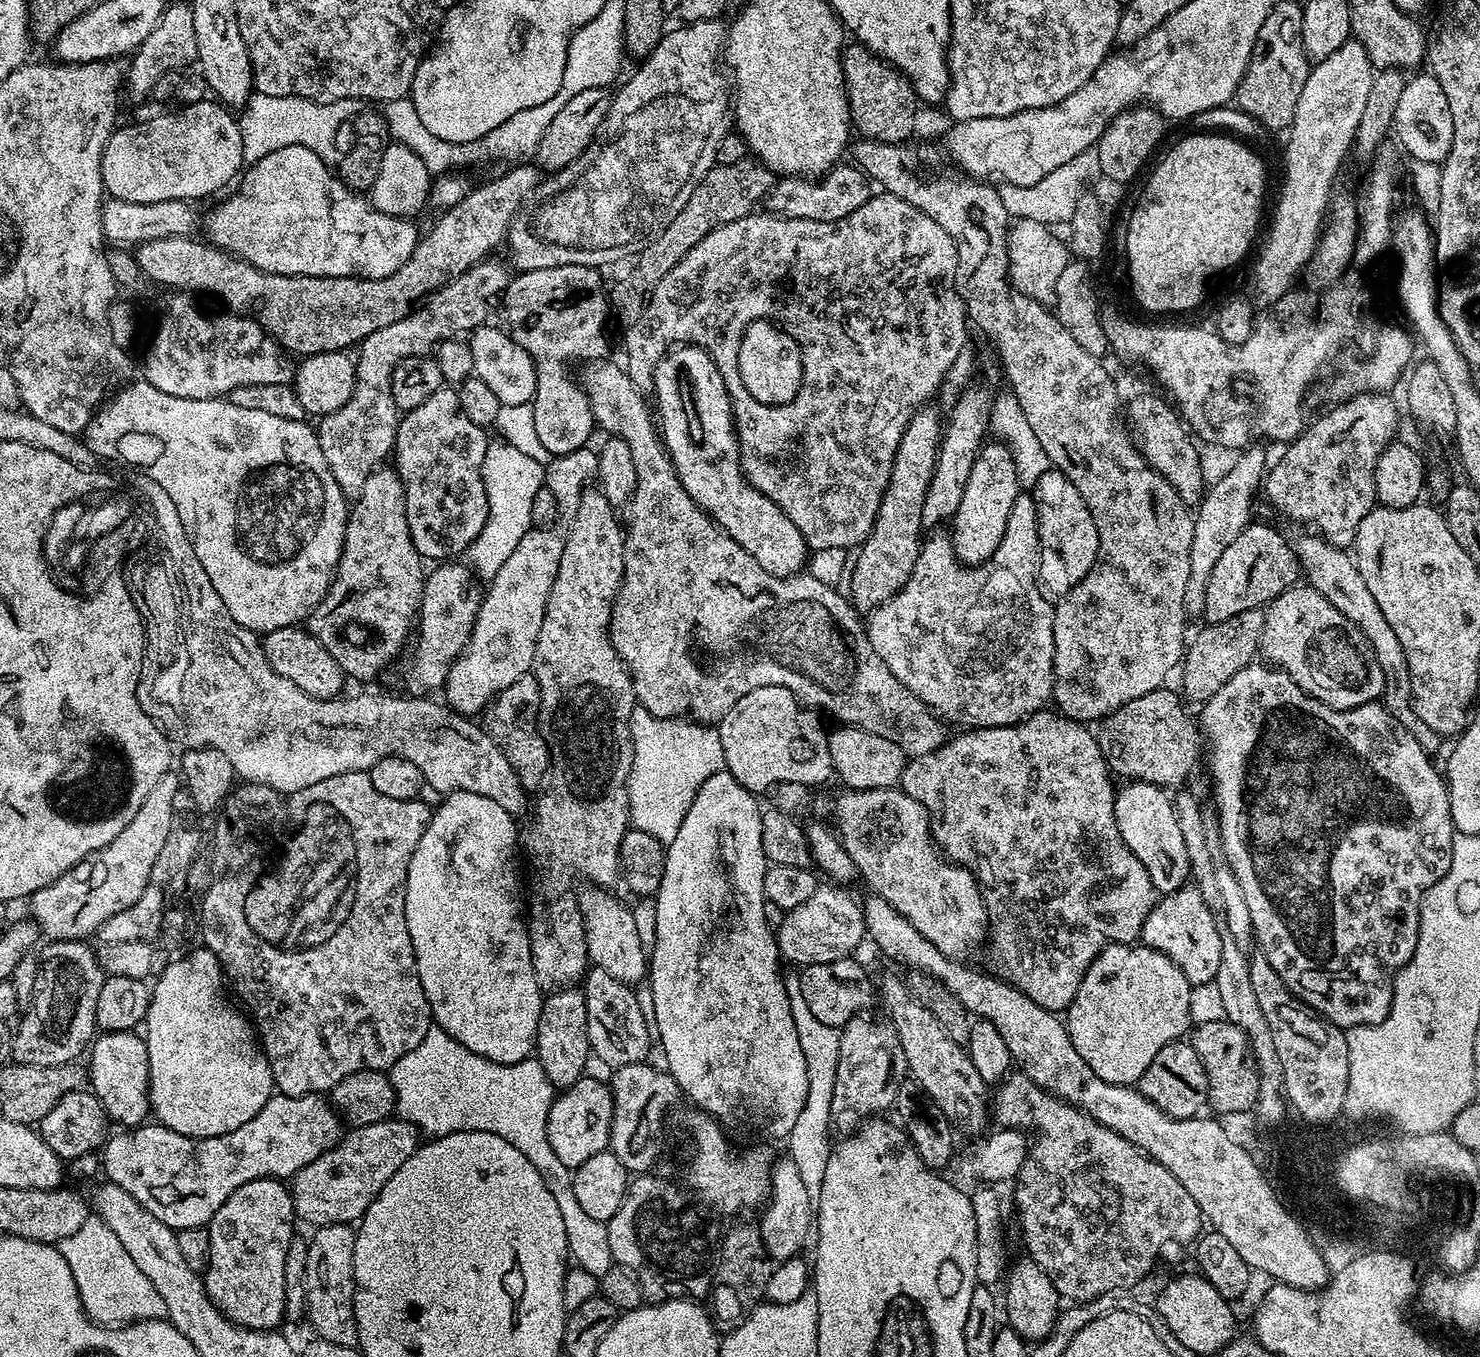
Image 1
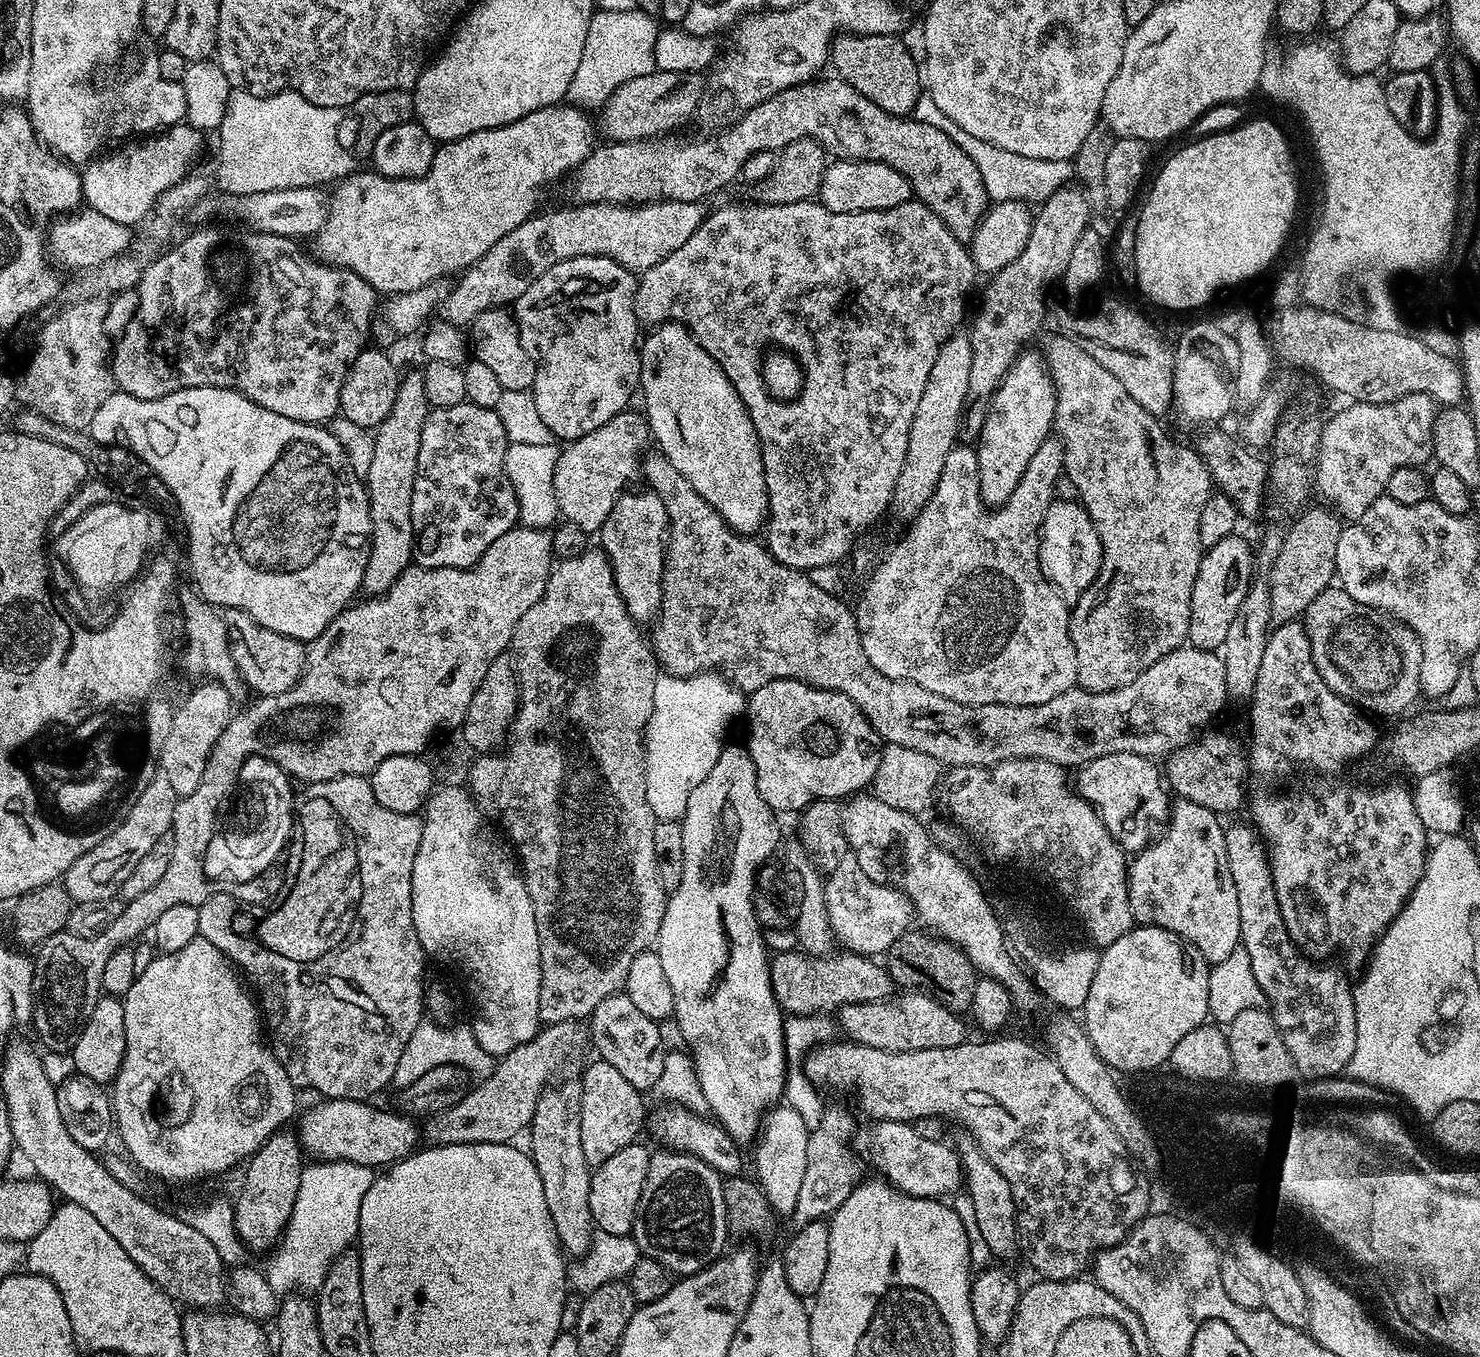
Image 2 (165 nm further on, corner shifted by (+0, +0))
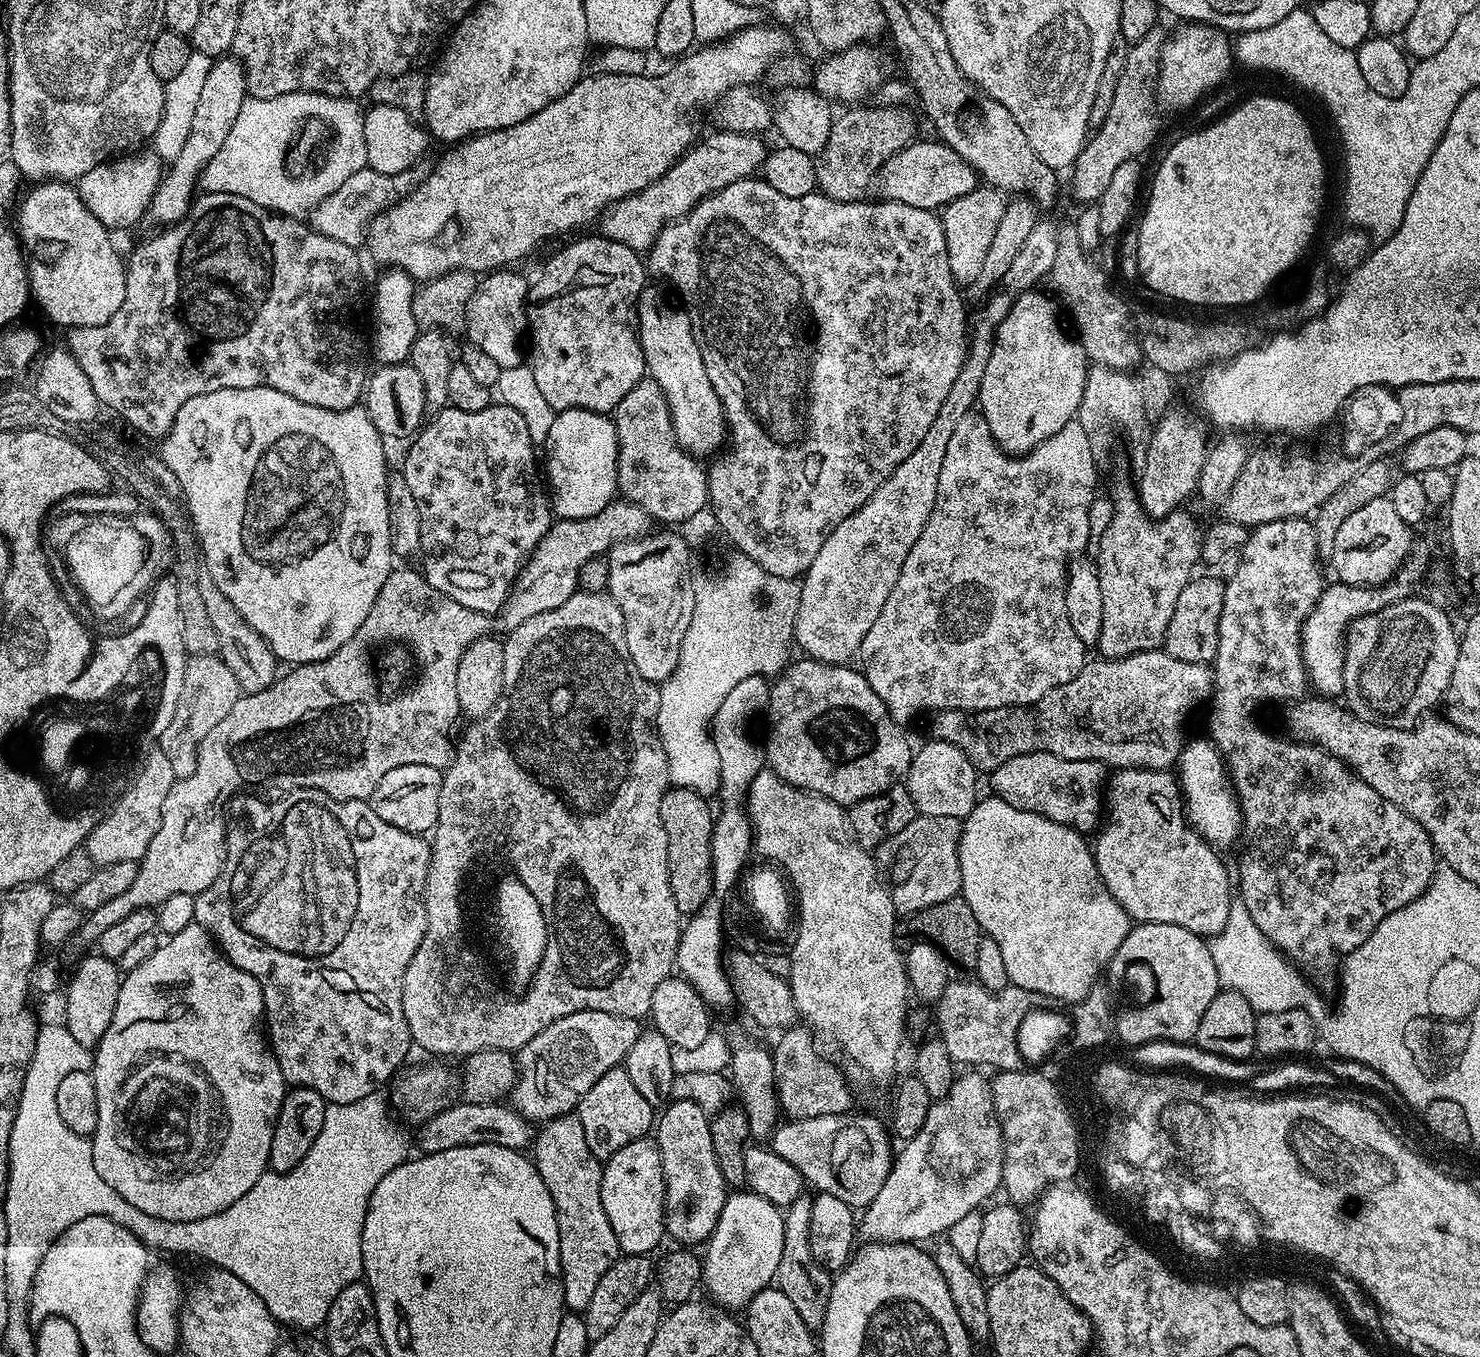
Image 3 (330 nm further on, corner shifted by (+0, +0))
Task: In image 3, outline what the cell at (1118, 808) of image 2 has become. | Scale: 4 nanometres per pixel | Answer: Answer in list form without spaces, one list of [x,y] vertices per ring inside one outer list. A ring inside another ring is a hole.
[[[1045,752],[1018,754],[1002,762],[1002,766],[991,769],[990,776],[994,795],[999,800],[1010,802],[1010,806],[1018,806],[1018,810],[1042,814],[1081,834],[1095,833],[1101,823],[1106,768],[1098,760],[1059,760],[1054,754]]]

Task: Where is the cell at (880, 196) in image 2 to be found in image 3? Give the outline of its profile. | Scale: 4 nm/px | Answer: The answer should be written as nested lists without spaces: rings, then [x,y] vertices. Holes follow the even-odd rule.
[[[939,138],[932,140],[917,139],[902,149],[881,166],[874,181],[880,187],[884,200],[893,200],[906,206],[918,206],[933,210],[943,209],[944,205],[970,194],[978,186],[976,171],[972,169],[950,145]]]

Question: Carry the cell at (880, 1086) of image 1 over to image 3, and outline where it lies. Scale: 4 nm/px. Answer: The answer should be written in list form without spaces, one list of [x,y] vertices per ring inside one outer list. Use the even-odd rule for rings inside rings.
[[[805,1194],[794,1198],[790,1206],[783,1209],[786,1226],[786,1242],[783,1243],[782,1259],[778,1261],[775,1283],[790,1298],[790,1303],[798,1310],[802,1322],[813,1330],[820,1330],[824,1325],[827,1306],[830,1302],[833,1277],[819,1264],[810,1250],[810,1210],[812,1196]]]

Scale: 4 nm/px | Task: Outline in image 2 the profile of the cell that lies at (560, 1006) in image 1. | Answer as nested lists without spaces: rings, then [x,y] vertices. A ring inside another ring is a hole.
[[[565,1078],[544,1089],[544,1093],[538,1098],[538,1106],[534,1106],[534,1118],[530,1125],[531,1132],[530,1155],[542,1178],[542,1194],[546,1194],[546,1206],[550,1210],[554,1230],[560,1239],[560,1247],[569,1257],[579,1257],[594,1235],[594,1225],[590,1214],[592,1172],[586,1162],[586,1154],[582,1154],[582,1086],[579,1079]]]

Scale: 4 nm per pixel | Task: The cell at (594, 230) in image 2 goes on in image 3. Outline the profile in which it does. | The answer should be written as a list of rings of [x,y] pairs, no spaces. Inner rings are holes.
[[[712,130],[702,140],[693,143],[684,157],[674,166],[670,166],[670,170],[666,170],[660,180],[650,182],[650,186],[605,208],[598,217],[599,235],[643,253],[652,247],[666,225],[683,218],[699,200],[706,199],[710,194],[734,182],[755,177],[764,164],[766,147],[764,148],[760,141],[763,139],[759,135]]]

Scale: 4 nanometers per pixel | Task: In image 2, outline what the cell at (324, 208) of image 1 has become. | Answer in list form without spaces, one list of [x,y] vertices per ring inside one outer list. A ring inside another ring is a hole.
[[[561,102],[550,108],[534,110],[506,126],[483,128],[474,134],[466,134],[457,140],[449,140],[437,147],[430,170],[425,176],[419,176],[418,178],[398,180],[394,176],[381,176],[375,170],[367,170],[368,172],[353,171],[352,175],[344,177],[333,187],[336,189],[331,189],[328,217],[322,226],[322,230],[316,233],[314,237],[314,243],[316,243],[315,255],[326,264],[332,264],[336,268],[345,268],[354,274],[358,274],[358,278],[370,282],[370,286],[378,294],[413,292],[422,286],[426,286],[431,280],[451,277],[451,272],[453,274],[463,272],[465,268],[470,267],[474,262],[478,262],[478,258],[482,258],[482,254],[486,254],[486,250],[490,250],[490,246],[494,246],[494,242],[498,242],[498,238],[506,238],[506,234],[510,234],[510,230],[514,230],[514,226],[522,226],[522,222],[526,222],[532,217],[538,208],[536,203],[540,200],[540,191],[547,184],[562,179],[564,175],[565,179],[569,173],[579,168],[581,162],[589,156],[594,147],[594,141],[592,141],[594,124],[593,121],[592,124],[588,121],[588,116],[589,113],[585,109],[577,108],[567,102]]]

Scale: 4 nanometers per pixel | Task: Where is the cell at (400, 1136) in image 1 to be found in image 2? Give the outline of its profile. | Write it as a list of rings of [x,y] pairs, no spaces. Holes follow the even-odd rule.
[[[567,1020],[541,1027],[534,1039],[518,1046],[510,1054],[499,1057],[489,1076],[483,1077],[477,1086],[469,1087],[468,1092],[450,1110],[427,1117],[422,1124],[422,1136],[429,1145],[441,1144],[506,1144],[515,1141],[520,1131],[527,1129],[534,1118],[534,1106],[544,1089],[581,1071],[585,1063],[584,1055],[590,1052],[590,1032],[579,1020]]]

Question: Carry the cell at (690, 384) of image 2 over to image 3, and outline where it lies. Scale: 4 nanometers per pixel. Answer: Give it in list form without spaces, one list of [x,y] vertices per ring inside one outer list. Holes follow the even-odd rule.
[[[645,286],[640,291],[640,297],[636,303],[636,326],[640,333],[644,366],[647,375],[656,380],[658,386],[664,391],[679,444],[693,456],[705,458],[704,456],[710,453],[713,455],[723,447],[727,439],[727,420],[724,416],[724,407],[721,406],[718,394],[706,374],[706,362],[702,358],[700,343],[692,333],[693,317],[671,295],[669,296],[662,289],[652,288],[652,286]]]

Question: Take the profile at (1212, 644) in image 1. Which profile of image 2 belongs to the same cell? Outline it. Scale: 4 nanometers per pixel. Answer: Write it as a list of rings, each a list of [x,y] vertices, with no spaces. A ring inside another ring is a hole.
[[[1305,507],[1291,521],[1282,550],[1269,576],[1270,614],[1273,625],[1300,620],[1304,612],[1333,583],[1336,575],[1336,551],[1342,527],[1341,517],[1331,508]]]

